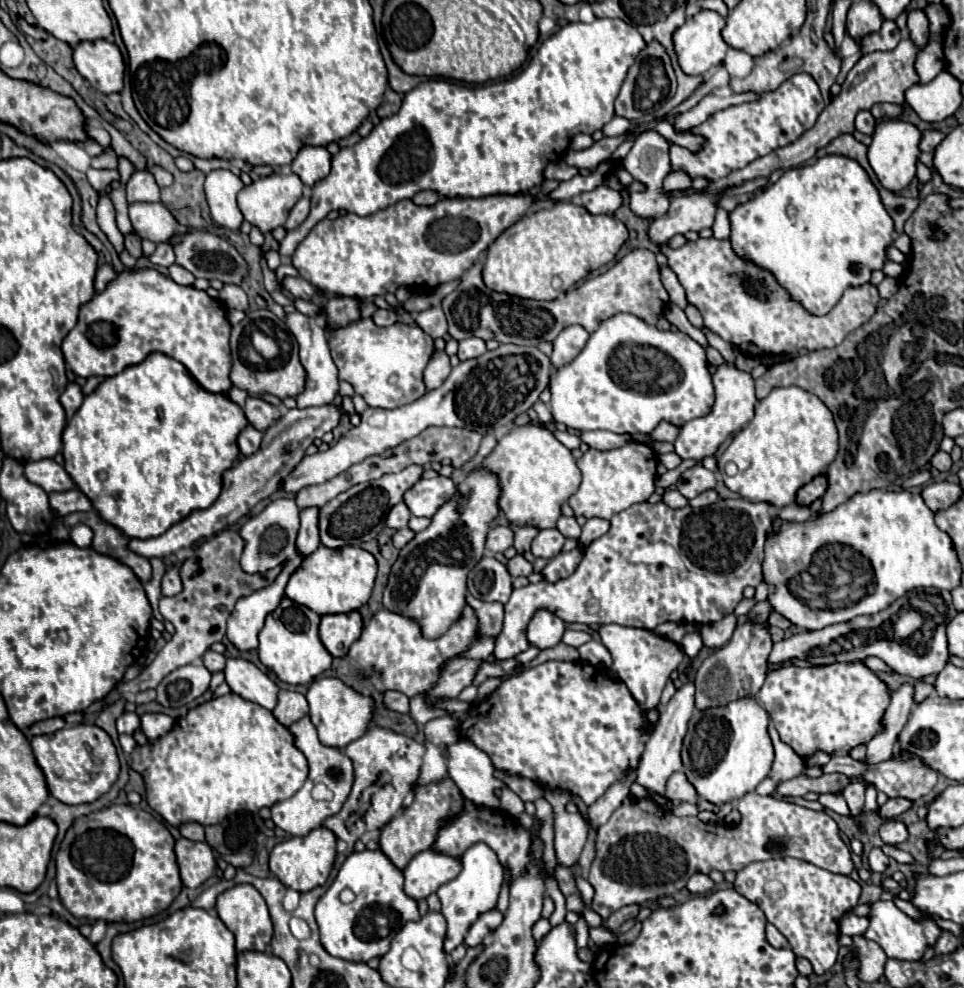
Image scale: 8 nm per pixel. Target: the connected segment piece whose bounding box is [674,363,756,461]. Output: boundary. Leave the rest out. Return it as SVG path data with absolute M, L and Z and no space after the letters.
M720 365L718 371L712 375L714 379L714 393L716 401L706 417L698 417L688 421L686 425L680 427L680 435L674 441L674 451L682 459L696 459L702 461L704 457L710 457L718 451L718 447L738 433L746 423L752 421L754 417L754 405L756 405L756 395L754 395L754 379L750 373L738 371L734 365Z

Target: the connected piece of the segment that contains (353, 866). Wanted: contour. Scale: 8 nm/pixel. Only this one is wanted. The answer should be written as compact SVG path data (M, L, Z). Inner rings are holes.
M380 849L352 853L340 867L330 889L316 903L316 921L324 949L334 957L358 963L382 957L402 925L406 925L406 921L418 921L418 917L416 901L404 893L402 871L396 869ZM342 889L350 889L356 895L350 905L338 899Z

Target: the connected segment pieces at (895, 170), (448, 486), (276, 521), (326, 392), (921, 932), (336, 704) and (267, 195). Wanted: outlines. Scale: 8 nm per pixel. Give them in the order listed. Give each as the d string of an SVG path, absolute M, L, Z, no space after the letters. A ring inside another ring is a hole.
M888 119L888 121L880 121L876 125L876 131L872 135L872 145L868 147L868 163L874 169L880 185L888 191L900 191L904 187L910 185L910 181L916 175L916 161L920 155L918 143L920 143L922 133L906 121L898 121L898 119Z
M434 477L434 479L420 479L414 487L404 493L404 503L416 517L432 517L436 509L452 499L456 493L456 485L450 477Z
M276 499L260 515L250 517L250 521L246 521L240 529L240 537L246 543L242 557L240 557L242 571L244 573L264 573L264 571L270 571L282 565L292 555L296 555L298 527L300 527L300 519L298 519L298 507L294 499Z
M300 311L288 313L286 315L286 325L288 329L294 333L298 345L300 345L300 361L308 373L306 379L306 389L296 397L298 407L314 407L314 405L328 405L332 403L332 399L338 395L338 369L332 361L330 349L328 349L328 339L326 339L326 329L322 327L322 323L314 317L302 315Z
M876 901L876 903L872 903L870 927L866 931L866 939L876 941L890 959L902 959L902 961L918 961L918 959L922 959L924 951L936 943L938 933L942 933L942 929L936 925L934 919L914 921L912 917L902 913L892 901Z
M322 677L312 681L306 693L306 701L310 707L310 713L308 713L310 721L316 727L322 745L336 747L336 749L344 749L350 741L356 741L366 733L372 719L372 709L374 709L374 703L370 697L356 693L336 677Z
M270 173L268 177L262 177L262 179L254 179L250 185L246 185L240 193L238 193L238 207L244 215L244 219L258 227L264 235L270 233L272 229L276 227L282 227L290 209L296 205L296 201L302 197L302 191L304 191L304 185L300 181L298 175L294 173Z

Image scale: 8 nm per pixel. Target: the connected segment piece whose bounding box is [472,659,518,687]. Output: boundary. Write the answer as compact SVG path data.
M494 659L494 661L482 661L480 667L478 667L478 673L474 675L472 685L478 687L488 677L502 677L502 679L506 679L506 677L512 675L512 671L514 671L516 665L518 665L516 659L510 659L510 661L498 661L498 659Z

